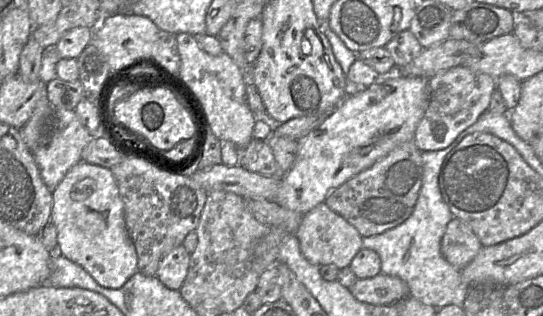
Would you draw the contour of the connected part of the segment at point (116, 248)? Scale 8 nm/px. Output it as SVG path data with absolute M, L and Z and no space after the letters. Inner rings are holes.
M81 160L69 169L52 195L51 222L57 229L57 253L80 265L99 285L121 288L138 272L138 256L126 227L124 203L112 171Z

